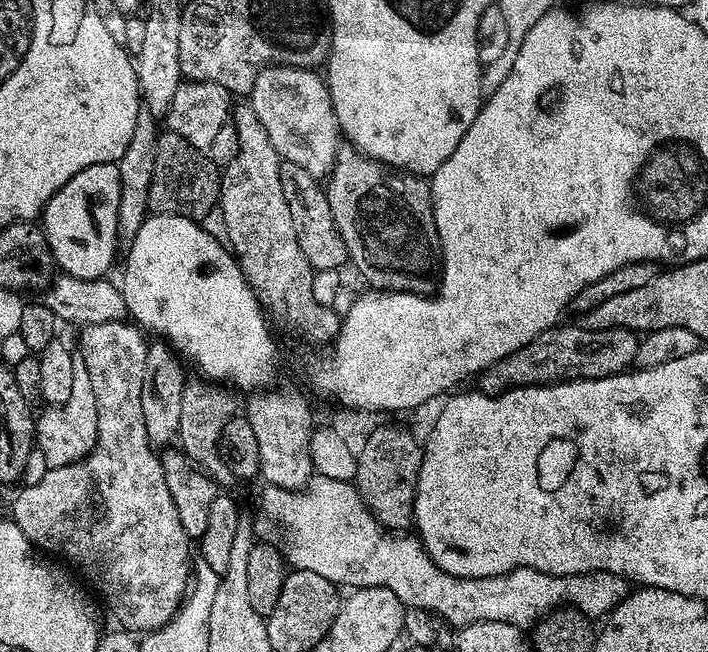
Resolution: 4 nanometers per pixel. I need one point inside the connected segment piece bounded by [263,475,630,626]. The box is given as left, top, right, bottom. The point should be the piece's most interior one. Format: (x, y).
(327, 528)

